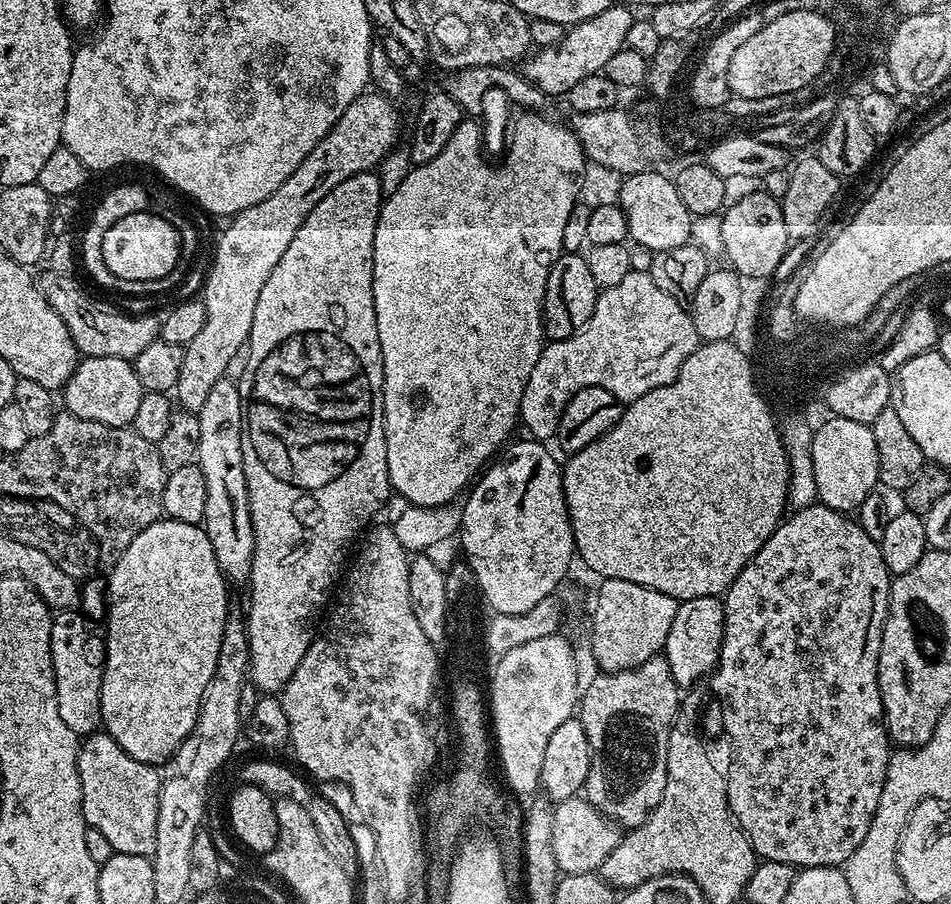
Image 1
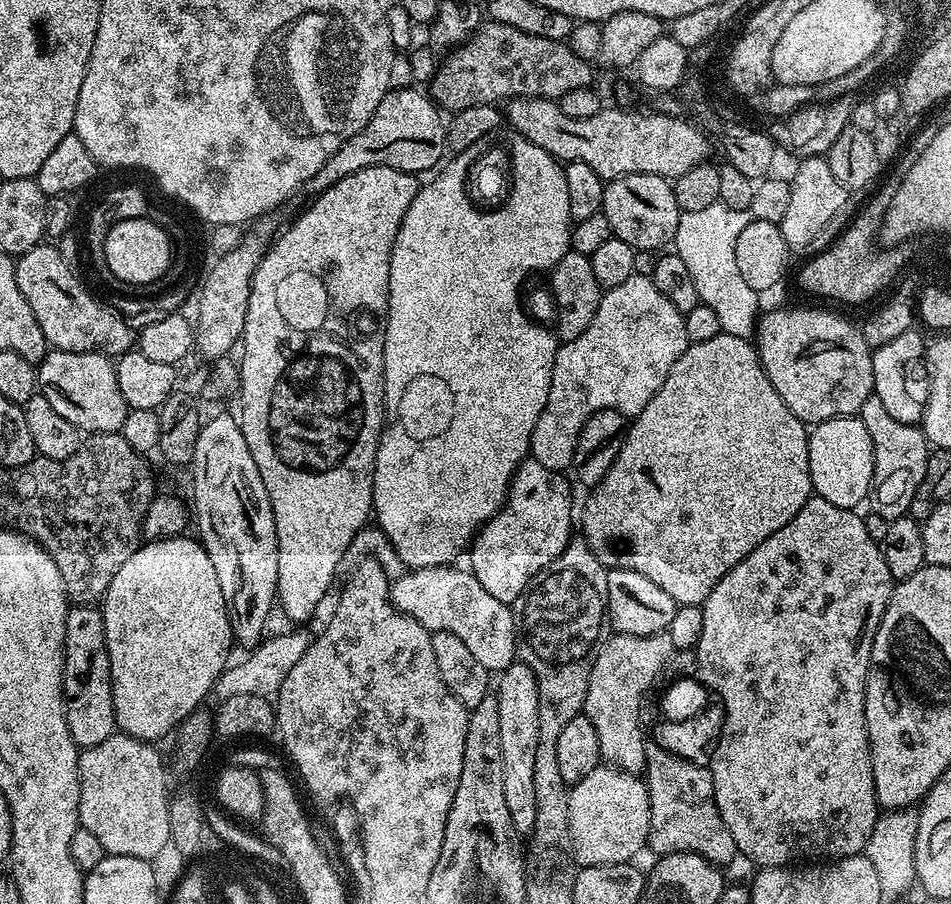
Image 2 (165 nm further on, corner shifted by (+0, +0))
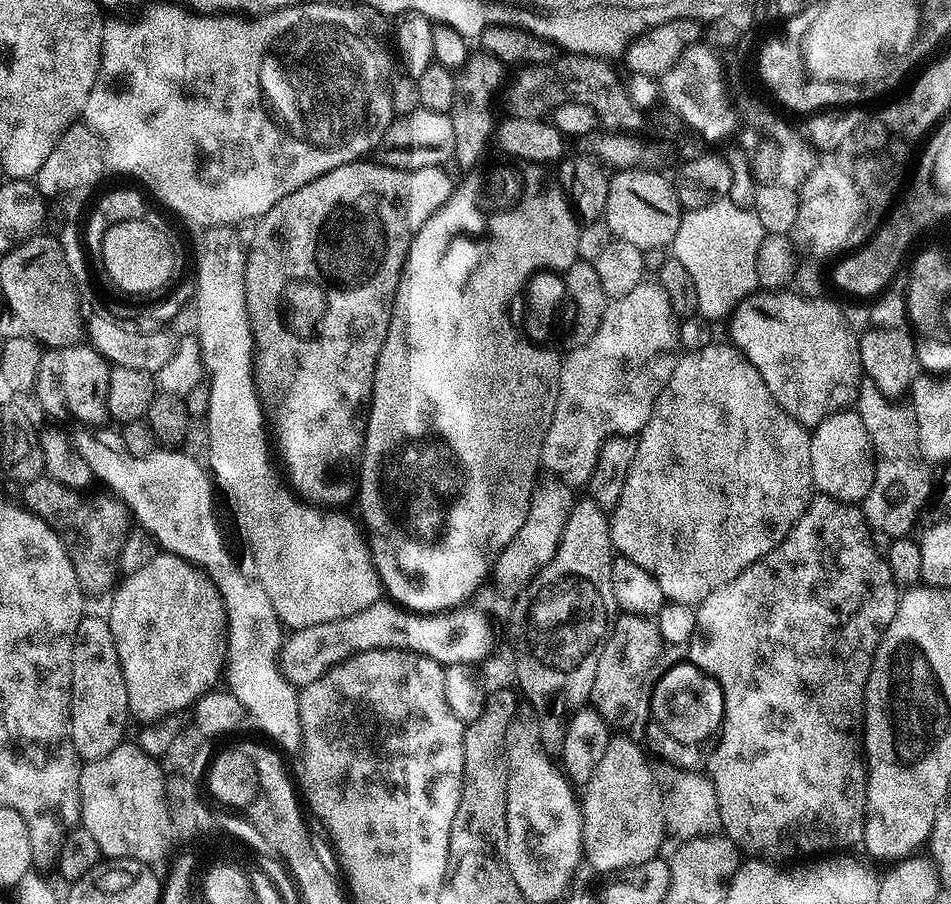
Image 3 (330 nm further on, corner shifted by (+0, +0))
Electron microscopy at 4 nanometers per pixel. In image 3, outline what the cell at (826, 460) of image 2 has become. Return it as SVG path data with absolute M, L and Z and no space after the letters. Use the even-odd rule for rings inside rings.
M854 410L836 412L811 429L811 434L810 470L815 491L832 500L859 505L870 494L876 473L876 457L862 418Z

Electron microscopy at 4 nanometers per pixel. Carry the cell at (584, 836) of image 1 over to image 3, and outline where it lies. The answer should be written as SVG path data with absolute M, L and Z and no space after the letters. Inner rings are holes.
M616 734L606 746L606 754L598 761L598 770L594 770L594 778L582 788L580 818L582 820L582 856L596 872L615 874L623 868L633 868L657 859L661 855L660 847L666 841L664 831L664 815L662 814L662 798L660 788L652 773L650 760L644 757L645 749L635 744L628 734Z

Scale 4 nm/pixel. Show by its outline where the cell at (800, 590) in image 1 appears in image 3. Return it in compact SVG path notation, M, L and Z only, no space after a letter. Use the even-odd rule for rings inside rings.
M820 494L811 500L798 522L782 538L782 542L770 554L754 562L738 578L718 586L696 608L696 633L688 641L688 660L705 675L720 684L725 700L723 724L718 731L716 749L706 760L706 775L712 779L718 794L718 814L723 835L733 840L741 853L752 858L763 858L769 862L788 862L791 856L803 852L836 854L841 850L864 843L864 822L868 806L868 769L864 758L864 691L872 669L876 647L880 645L886 626L894 618L900 604L901 593L890 574L885 553L874 550L872 529L864 519L864 513L857 505L841 500L832 500Z

